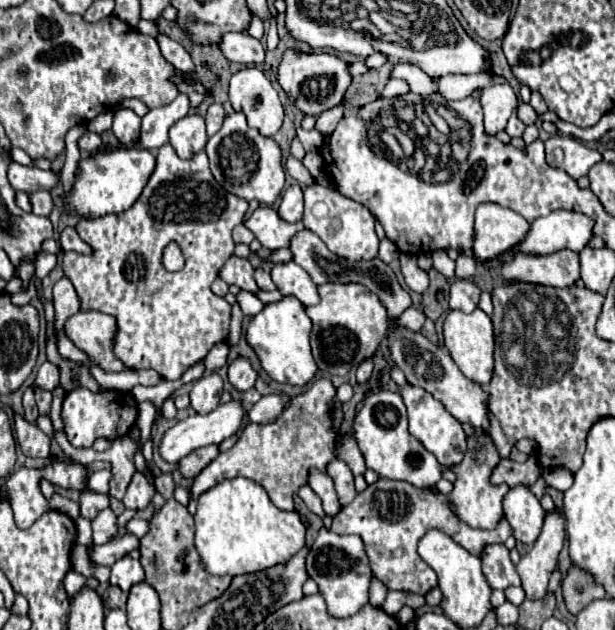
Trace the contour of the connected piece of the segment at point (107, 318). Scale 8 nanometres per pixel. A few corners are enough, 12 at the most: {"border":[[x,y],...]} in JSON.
{"border":[[79,311],[65,335],[105,371],[123,371],[113,355],[115,317]]}

